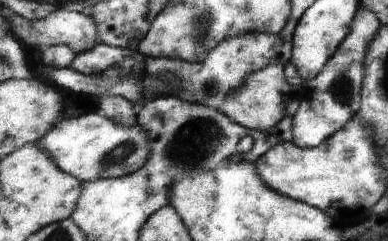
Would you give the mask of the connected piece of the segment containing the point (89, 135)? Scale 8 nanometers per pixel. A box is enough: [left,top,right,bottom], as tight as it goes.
[34,108,151,182]

